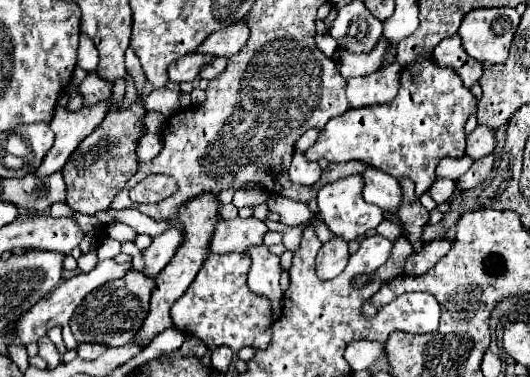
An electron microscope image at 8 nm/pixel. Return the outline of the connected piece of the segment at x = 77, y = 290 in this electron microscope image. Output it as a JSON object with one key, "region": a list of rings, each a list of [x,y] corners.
{"region":[[[103,260],[103,262],[99,262],[91,272],[87,272],[87,274],[77,274],[77,276],[73,276],[71,280],[61,282],[61,284],[49,294],[49,298],[43,298],[43,300],[37,302],[29,312],[25,312],[25,314],[21,316],[21,342],[27,344],[27,342],[33,342],[33,340],[39,340],[41,336],[47,334],[49,328],[62,326],[65,331],[64,342],[66,348],[68,350],[76,349],[78,342],[72,335],[69,326],[69,318],[73,316],[73,310],[81,304],[81,300],[83,300],[89,292],[93,292],[95,288],[99,288],[99,286],[111,282],[111,280],[125,278],[125,274],[127,274],[129,270],[131,270],[129,264],[117,264],[115,260]]]}

